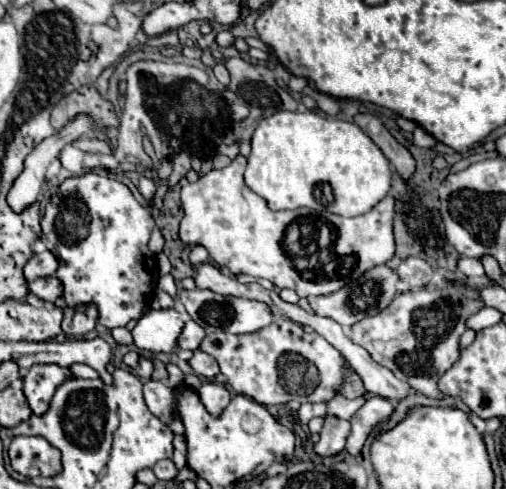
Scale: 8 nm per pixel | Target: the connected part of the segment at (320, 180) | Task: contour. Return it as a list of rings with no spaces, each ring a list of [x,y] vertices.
[[[280,111],[266,117],[252,135],[252,153],[244,173],[246,185],[264,197],[270,209],[310,207],[356,217],[380,203],[390,189],[390,161],[356,125],[314,111]]]

